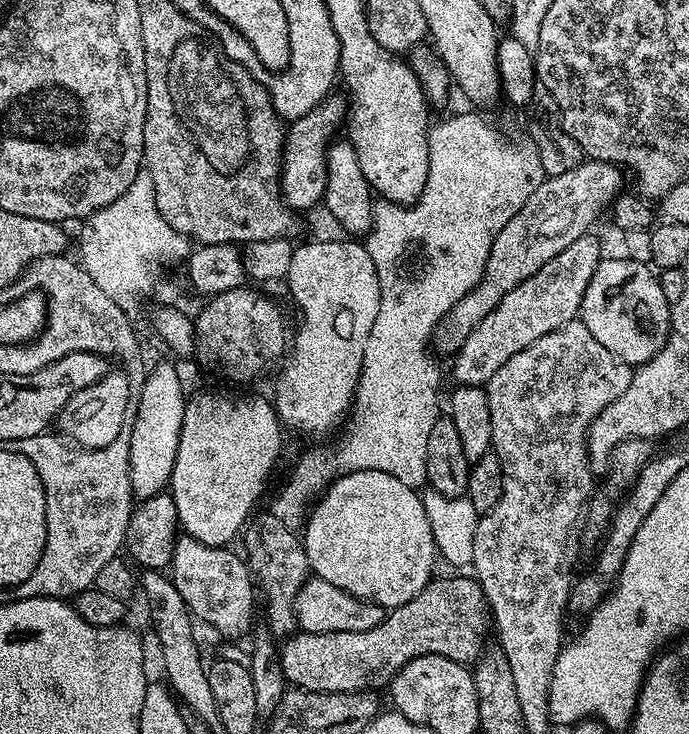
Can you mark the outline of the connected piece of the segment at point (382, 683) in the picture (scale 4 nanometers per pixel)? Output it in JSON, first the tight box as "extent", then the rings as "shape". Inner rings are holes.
{"extent":[279,576,490,692],"shape":[[[468,576],[433,578],[410,602],[391,609],[380,623],[361,632],[306,632],[297,631],[279,645],[280,665],[285,681],[293,689],[318,692],[362,692],[379,690],[391,684],[394,674],[419,656],[438,654],[465,666],[479,660],[486,647],[484,631],[490,628],[490,605],[480,589],[480,581]]]}

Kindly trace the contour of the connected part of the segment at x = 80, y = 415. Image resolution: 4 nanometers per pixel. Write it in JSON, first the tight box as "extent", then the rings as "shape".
{"extent":[58,370,134,448],"shape":[[[110,370],[101,380],[86,386],[84,390],[78,390],[78,394],[74,394],[70,402],[66,402],[66,406],[60,411],[58,417],[58,425],[60,424],[61,428],[59,431],[73,445],[82,448],[110,446],[110,442],[121,439],[125,431],[126,421],[130,416],[130,401],[133,396],[134,388],[128,385],[127,374]]]}

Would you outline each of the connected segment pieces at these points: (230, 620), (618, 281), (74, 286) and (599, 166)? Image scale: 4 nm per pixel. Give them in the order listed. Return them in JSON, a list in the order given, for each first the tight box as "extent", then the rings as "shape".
[{"extent":[170,534,254,637],"shape":[[[187,534],[177,535],[170,577],[188,611],[199,623],[201,620],[209,624],[224,636],[247,637],[248,627],[252,624],[254,581],[247,563],[239,555],[236,557],[232,550],[228,546],[211,548]]]},{"extent":[578,258,672,366],"shape":[[[627,258],[619,259],[601,259],[594,276],[590,278],[590,284],[586,286],[578,320],[586,326],[586,330],[590,330],[590,334],[594,334],[594,338],[598,338],[598,342],[602,342],[602,346],[606,346],[606,350],[610,350],[610,354],[628,364],[639,366],[664,348],[668,334],[672,331],[672,309],[666,302],[666,294],[662,294],[657,273],[648,264],[639,264]]]},{"extent":[31,255,136,362],"shape":[[[67,255],[52,256],[52,276],[48,276],[48,264],[44,264],[44,276],[33,276],[31,282],[42,290],[45,298],[45,314],[48,318],[44,318],[43,332],[47,334],[46,342],[52,342],[52,357],[50,362],[54,362],[58,358],[62,358],[66,354],[74,354],[75,352],[98,352],[103,353],[104,348],[112,348],[112,352],[116,356],[128,356],[136,348],[136,332],[132,329],[129,313],[123,312],[114,302],[114,298],[110,298],[106,294],[102,294],[102,290],[98,290],[98,286],[94,282],[94,278],[90,278],[90,274],[86,274],[86,270],[81,268],[75,259],[67,260]]]},{"extent":[435,158,623,357],"shape":[[[586,158],[562,174],[545,177],[537,190],[526,198],[526,204],[506,222],[506,226],[495,238],[484,276],[478,286],[456,302],[436,327],[435,351],[441,357],[455,357],[478,323],[498,306],[506,294],[530,278],[531,274],[536,274],[546,262],[550,262],[578,238],[587,235],[591,229],[589,227],[601,214],[602,206],[607,207],[623,189],[621,173],[623,171],[615,164]]]}]

